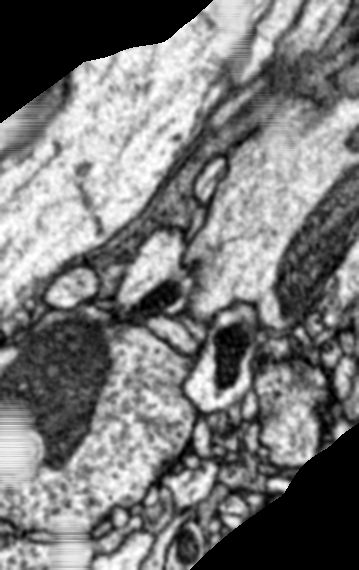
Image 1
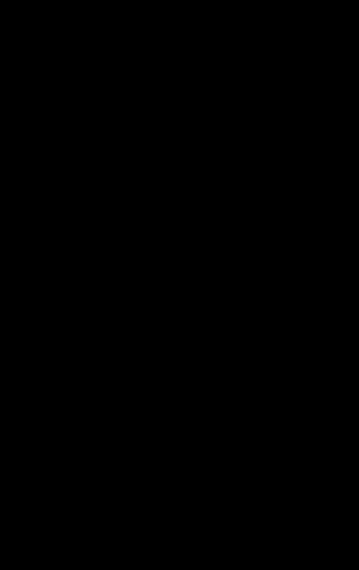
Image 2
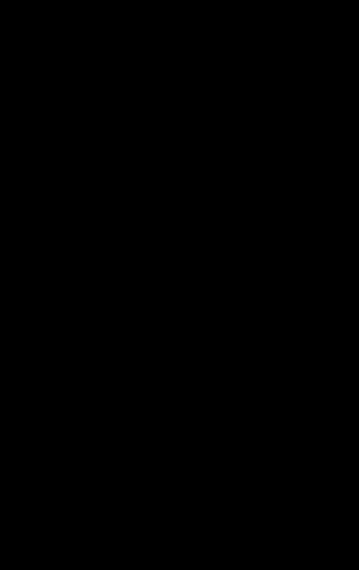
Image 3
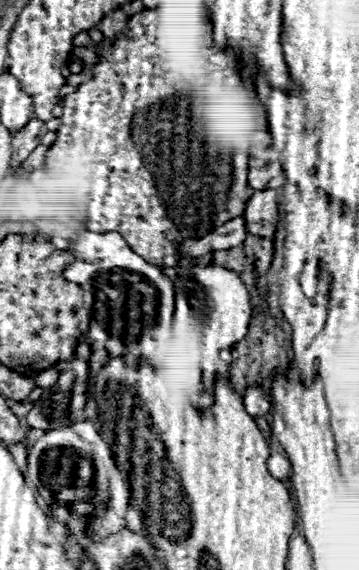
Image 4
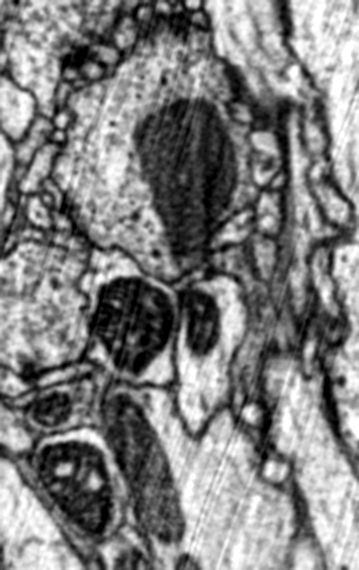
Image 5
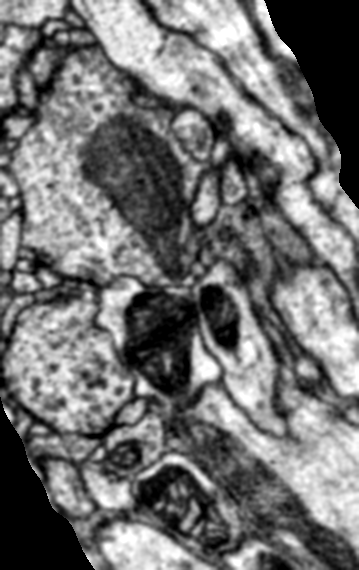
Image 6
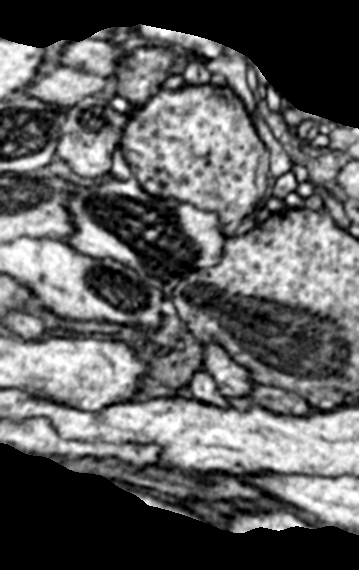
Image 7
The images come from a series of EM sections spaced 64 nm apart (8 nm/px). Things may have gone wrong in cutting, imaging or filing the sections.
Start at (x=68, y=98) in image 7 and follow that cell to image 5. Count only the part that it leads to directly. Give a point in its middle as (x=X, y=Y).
(x=4, y=429)

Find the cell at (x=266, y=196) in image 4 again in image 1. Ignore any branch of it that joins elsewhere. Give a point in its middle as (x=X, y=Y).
(x=77, y=284)

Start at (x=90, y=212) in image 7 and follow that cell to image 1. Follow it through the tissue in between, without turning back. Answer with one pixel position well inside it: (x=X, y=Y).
(x=224, y=373)

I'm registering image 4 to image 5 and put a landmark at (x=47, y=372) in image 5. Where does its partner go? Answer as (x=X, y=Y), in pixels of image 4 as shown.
(x=50, y=373)

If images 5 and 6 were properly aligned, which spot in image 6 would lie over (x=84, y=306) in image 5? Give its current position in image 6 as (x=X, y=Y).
(x=105, y=346)

